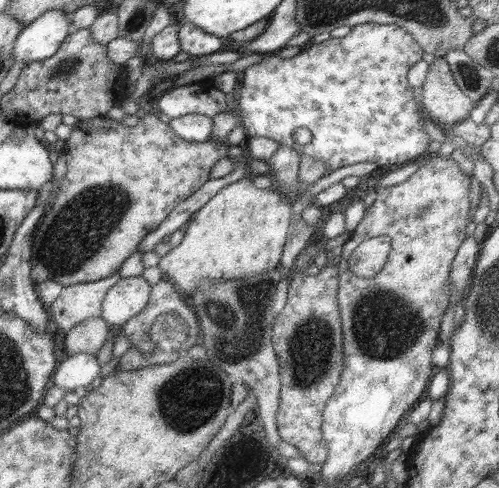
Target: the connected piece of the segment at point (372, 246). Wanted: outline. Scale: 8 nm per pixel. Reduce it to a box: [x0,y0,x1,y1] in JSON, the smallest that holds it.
[348,236,390,278]

